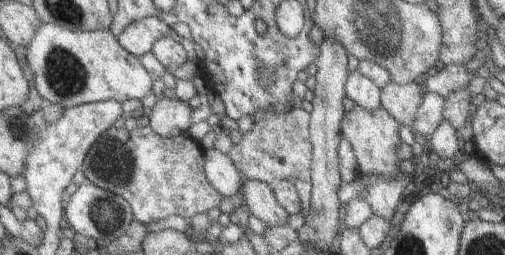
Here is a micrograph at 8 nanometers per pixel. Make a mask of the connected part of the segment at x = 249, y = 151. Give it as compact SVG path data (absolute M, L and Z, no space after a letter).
M291 108L286 113L271 114L254 122L253 129L241 136L240 142L234 144L229 152L229 158L239 169L240 174L247 179L263 181L267 184L274 180L288 180L295 185L301 199L301 211L306 219L309 211L312 180L310 168L312 161L312 142L310 141L310 113L301 108Z

